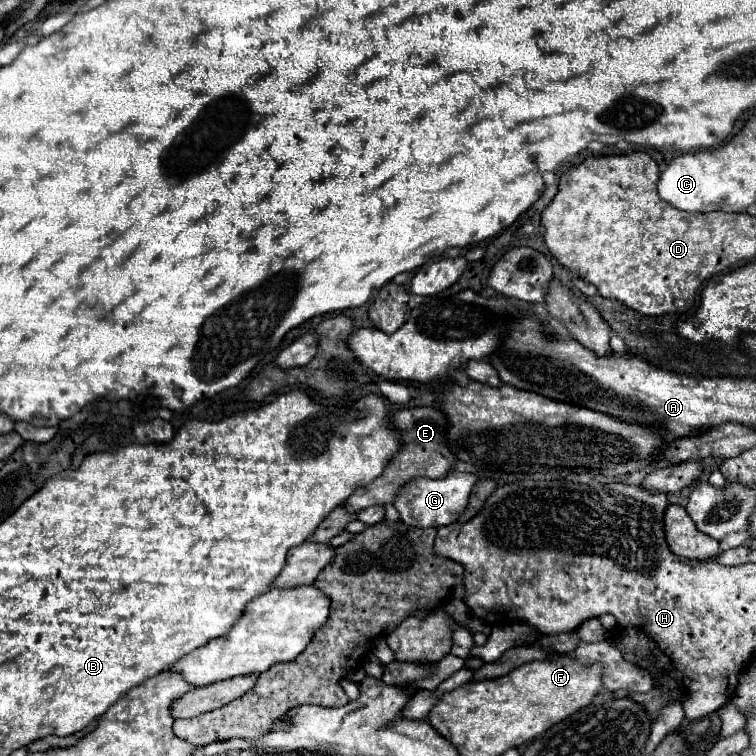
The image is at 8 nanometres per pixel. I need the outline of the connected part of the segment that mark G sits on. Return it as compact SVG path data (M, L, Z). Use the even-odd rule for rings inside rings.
M450 472L450 476L440 480L416 478L402 488L402 492L394 500L394 506L400 512L404 524L418 526L418 528L448 526L456 522L458 516L468 508L468 498L478 480L480 480L480 474L466 474L466 472Z

